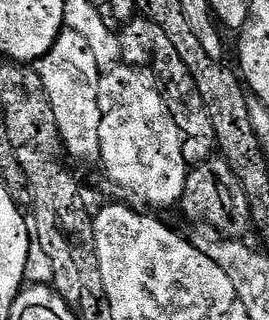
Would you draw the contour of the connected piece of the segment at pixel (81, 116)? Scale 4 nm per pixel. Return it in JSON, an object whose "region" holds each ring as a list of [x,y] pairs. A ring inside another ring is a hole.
{"region":[[[65,28],[51,51],[40,58],[38,72],[46,95],[50,95],[50,107],[54,107],[54,119],[67,156],[95,162],[100,156],[102,111],[98,107],[98,87],[102,70],[98,59],[94,59],[94,51],[90,51],[90,43],[78,31]]]}

